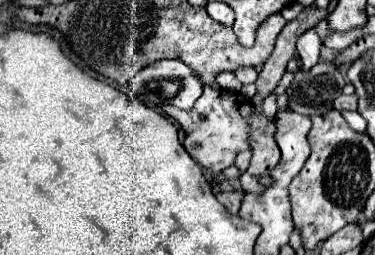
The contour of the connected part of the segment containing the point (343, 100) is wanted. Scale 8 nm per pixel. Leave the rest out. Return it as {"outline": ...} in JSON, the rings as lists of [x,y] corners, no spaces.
{"outline":[[[352,93],[352,95],[340,95],[336,101],[334,101],[334,109],[338,109],[338,111],[344,111],[344,109],[348,109],[348,111],[356,111],[356,107],[358,107],[358,97]]]}

